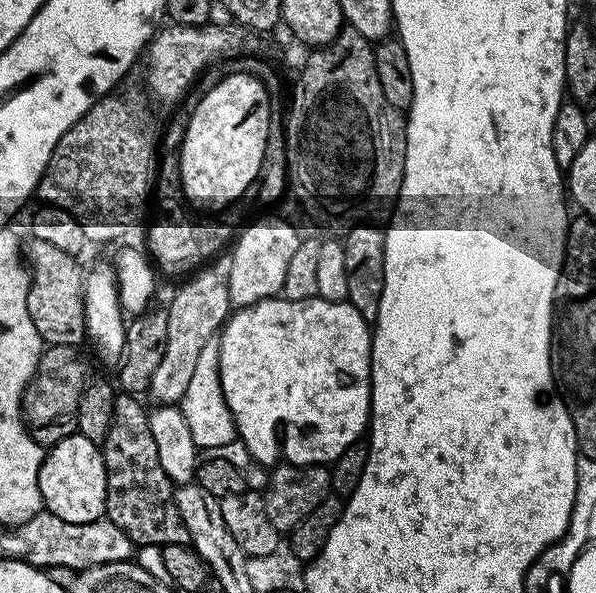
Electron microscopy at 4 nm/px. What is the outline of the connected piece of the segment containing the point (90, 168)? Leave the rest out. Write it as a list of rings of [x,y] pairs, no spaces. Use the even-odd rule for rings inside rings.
[[[135,91],[119,94],[103,96],[57,141],[37,188],[38,198],[43,198],[44,204],[60,207],[77,217],[92,244],[121,238],[142,217],[157,178],[157,135],[147,128],[151,123],[147,103]]]

